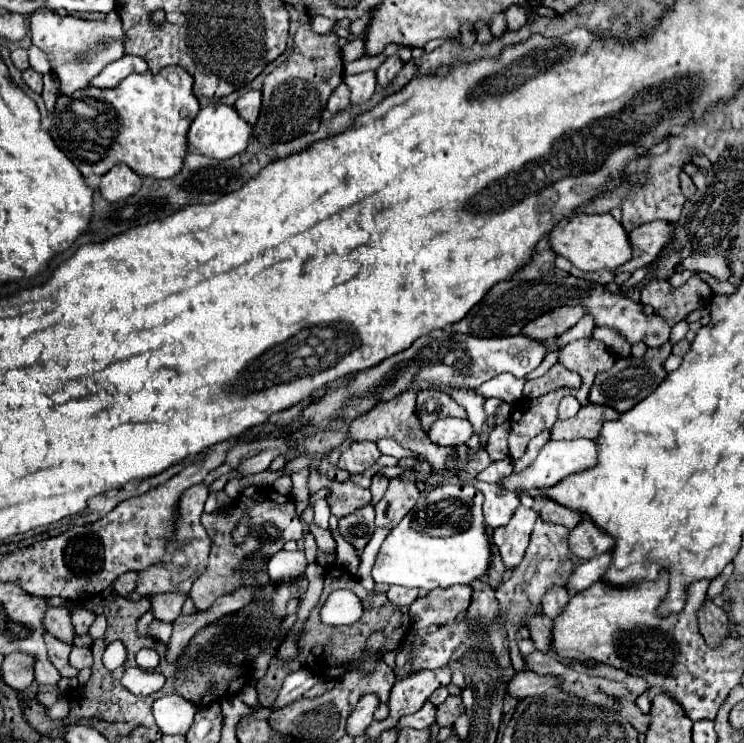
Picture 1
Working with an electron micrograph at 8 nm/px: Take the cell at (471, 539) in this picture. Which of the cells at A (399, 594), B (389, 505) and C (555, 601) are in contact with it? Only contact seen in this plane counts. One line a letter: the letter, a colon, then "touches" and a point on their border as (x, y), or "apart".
A: touches (406, 586)
B: touches (405, 514)
C: apart

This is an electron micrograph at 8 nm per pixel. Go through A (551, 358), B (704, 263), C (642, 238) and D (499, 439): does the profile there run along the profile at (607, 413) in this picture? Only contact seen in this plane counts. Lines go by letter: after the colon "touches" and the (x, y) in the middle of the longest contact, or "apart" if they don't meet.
A: apart
B: apart
C: apart
D: apart

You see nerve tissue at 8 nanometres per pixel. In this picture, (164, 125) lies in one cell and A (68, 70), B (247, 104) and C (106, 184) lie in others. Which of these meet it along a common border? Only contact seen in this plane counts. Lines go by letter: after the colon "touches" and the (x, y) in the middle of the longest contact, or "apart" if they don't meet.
A: touches (75, 91)
B: apart
C: touches (127, 165)

